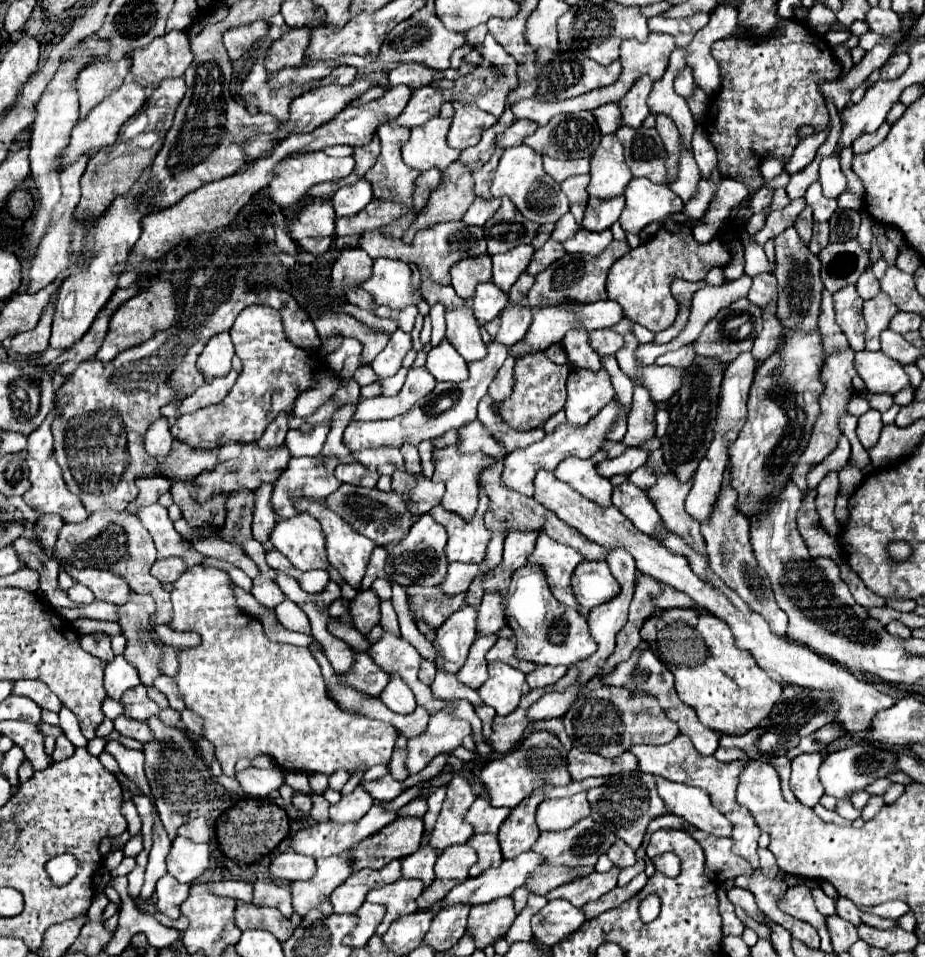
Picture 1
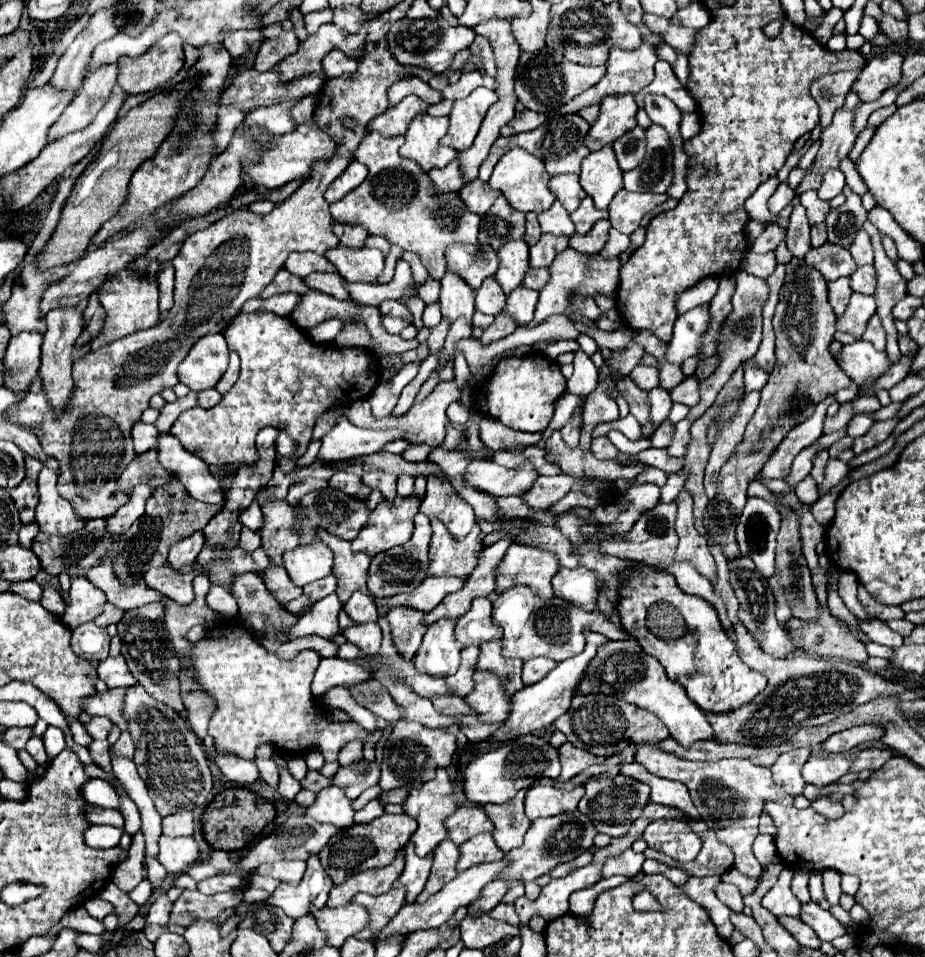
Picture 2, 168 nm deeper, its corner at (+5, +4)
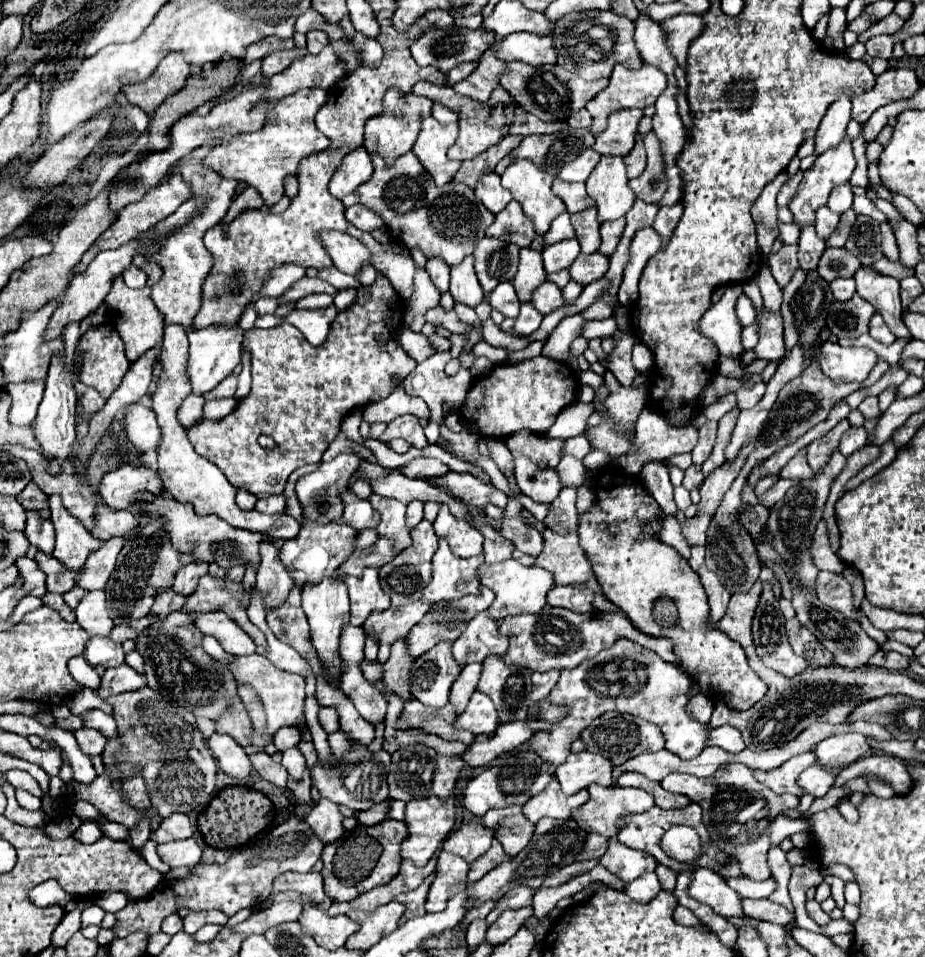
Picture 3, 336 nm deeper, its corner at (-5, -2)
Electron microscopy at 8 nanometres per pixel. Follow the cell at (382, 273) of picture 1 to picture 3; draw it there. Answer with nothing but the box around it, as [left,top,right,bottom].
[318,230,370,274]

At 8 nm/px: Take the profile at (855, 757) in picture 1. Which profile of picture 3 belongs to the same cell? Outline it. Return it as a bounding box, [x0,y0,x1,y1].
[798,766,836,798]

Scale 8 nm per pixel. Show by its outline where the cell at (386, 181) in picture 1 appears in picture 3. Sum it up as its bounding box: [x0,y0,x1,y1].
[342,152,494,266]

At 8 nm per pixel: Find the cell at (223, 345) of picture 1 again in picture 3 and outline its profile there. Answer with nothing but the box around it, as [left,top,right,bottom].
[188,324,244,394]

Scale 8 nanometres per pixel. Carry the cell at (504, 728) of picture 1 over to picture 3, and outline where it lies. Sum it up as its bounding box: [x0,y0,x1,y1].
[396,700,474,744]

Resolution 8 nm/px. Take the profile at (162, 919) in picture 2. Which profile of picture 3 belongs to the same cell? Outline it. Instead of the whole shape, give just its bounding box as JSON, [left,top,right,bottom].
[162,914,182,934]

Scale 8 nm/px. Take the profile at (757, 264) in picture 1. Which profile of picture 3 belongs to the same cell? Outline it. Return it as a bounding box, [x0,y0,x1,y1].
[768,244,800,288]

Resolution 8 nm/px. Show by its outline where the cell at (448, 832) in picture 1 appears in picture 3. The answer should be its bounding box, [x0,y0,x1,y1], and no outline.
[400,796,454,866]

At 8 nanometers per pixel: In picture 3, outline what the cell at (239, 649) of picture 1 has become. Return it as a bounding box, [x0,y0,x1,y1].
[232,654,306,750]

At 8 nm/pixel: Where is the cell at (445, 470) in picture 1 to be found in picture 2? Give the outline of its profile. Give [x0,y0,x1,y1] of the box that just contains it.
[420,470,474,538]

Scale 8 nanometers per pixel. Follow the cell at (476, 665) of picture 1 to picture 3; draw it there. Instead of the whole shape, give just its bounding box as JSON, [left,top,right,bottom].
[450,664,482,716]

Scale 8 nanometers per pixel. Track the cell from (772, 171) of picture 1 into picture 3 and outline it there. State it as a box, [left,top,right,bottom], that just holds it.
[752,170,788,256]

